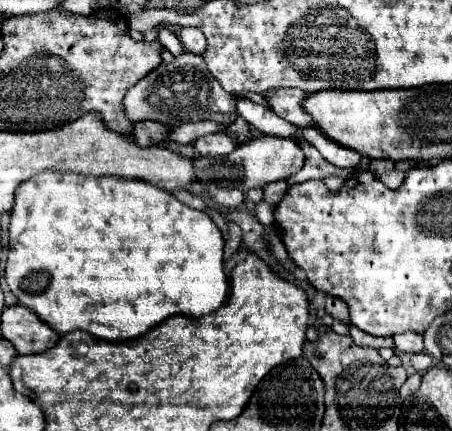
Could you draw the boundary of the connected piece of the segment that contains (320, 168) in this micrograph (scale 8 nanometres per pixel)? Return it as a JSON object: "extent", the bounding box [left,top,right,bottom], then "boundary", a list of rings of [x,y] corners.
{"extent":[288,152,352,184],"boundary":[[[316,152],[316,156],[312,156],[312,154],[306,156],[304,168],[302,168],[298,174],[294,174],[294,178],[288,180],[288,182],[292,184],[292,182],[304,182],[304,180],[312,180],[312,178],[324,180],[324,178],[328,178],[328,176],[342,176],[342,178],[348,178],[350,172],[352,172],[352,170],[340,170],[340,168],[336,168],[336,166],[332,166],[332,164],[328,164],[328,162],[324,162],[324,158],[320,158],[320,154]]]}

